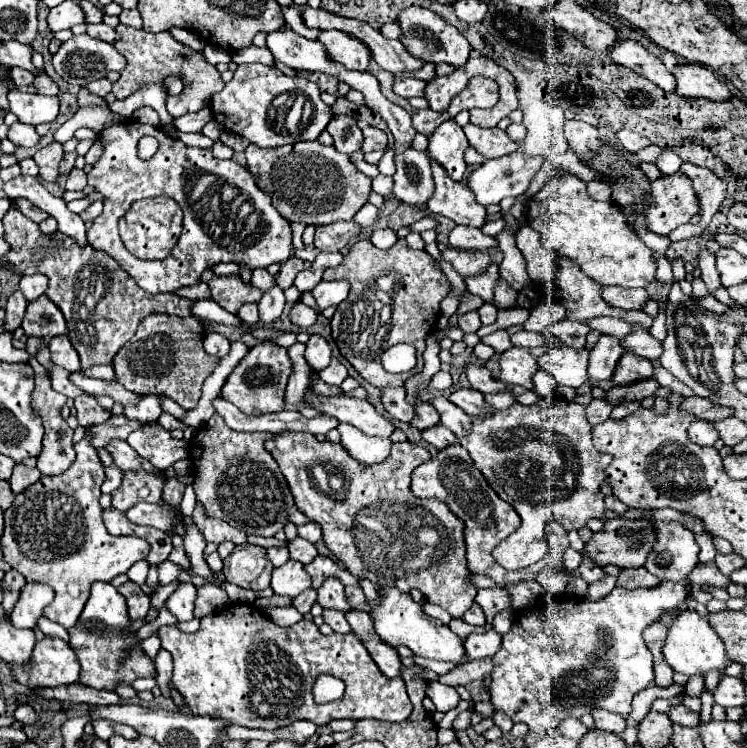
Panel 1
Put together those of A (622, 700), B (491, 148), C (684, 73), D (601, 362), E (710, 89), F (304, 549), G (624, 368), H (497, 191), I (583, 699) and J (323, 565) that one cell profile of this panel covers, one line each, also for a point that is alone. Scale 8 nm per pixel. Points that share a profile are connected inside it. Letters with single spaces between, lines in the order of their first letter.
A I
B
C E
D
F
G
H
J

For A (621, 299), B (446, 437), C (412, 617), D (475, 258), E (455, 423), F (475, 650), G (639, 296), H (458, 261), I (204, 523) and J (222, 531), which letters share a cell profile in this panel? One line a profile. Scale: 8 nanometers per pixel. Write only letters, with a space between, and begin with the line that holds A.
A G
B
C
D H
E
F
I J

